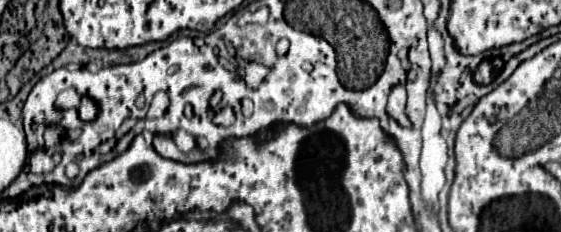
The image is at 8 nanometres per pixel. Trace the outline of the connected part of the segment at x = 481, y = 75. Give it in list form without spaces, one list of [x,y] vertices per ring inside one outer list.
[[[489,60],[481,62],[473,74],[473,80],[477,84],[490,84],[493,78],[495,78],[495,70],[493,70],[493,65]]]

